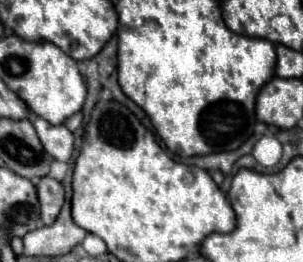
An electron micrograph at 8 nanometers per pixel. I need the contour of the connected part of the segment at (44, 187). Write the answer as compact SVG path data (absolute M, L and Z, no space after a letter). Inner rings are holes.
M39 178L39 182L35 184L37 188L37 196L39 196L39 206L41 206L41 220L43 224L51 224L55 222L55 218L59 216L59 210L65 202L65 192L63 186L53 180L53 178Z

